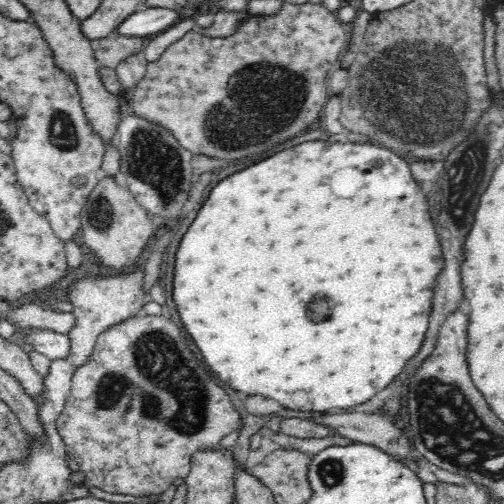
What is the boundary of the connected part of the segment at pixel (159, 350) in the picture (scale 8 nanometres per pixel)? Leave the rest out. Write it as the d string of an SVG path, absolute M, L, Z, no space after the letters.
M145 313L113 324L108 332L104 332L102 336L98 335L94 352L90 356L90 362L80 366L70 380L69 397L56 421L57 433L62 438L70 458L78 464L79 470L86 474L86 478L92 486L112 494L146 498L160 496L169 486L172 486L172 482L176 478L185 479L188 476L189 464L192 462L193 455L196 452L214 449L224 436L238 430L238 426L240 426L239 414L233 407L230 397L222 387L213 381L206 369L198 364L198 360L192 356L192 352L186 346L186 340L182 338L182 332L178 330L178 326L163 315L156 316Z

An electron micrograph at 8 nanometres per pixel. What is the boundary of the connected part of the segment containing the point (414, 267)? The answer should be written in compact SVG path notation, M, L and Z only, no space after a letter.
M306 142L306 144L294 146L290 150L282 150L276 156L272 156L268 160L262 160L258 164L252 164L252 166L240 170L240 172L234 172L234 174L230 174L228 178L224 178L222 182L218 182L212 188L210 196L206 198L206 202L198 210L198 216L192 220L192 224L184 232L184 236L180 240L180 246L176 250L176 258L174 258L174 280L172 280L172 298L174 299L174 304L176 304L176 310L178 310L180 322L184 324L186 334L190 336L190 340L196 346L198 354L202 356L202 362L206 364L206 368L214 374L213 378L224 382L234 392L244 392L246 397L268 396L268 398L280 402L281 406L288 408L288 410L296 410L296 412L330 412L330 410L350 410L350 408L356 408L360 404L366 404L368 400L372 400L380 390L384 390L402 372L402 366L406 364L408 356L412 356L418 350L418 346L420 346L420 342L424 338L424 332L428 328L426 324L428 324L428 312L430 312L430 296L432 296L432 290L430 288L432 288L432 282L434 282L434 272L438 272L438 236L436 236L434 226L432 226L430 216L428 216L426 198L420 192L420 186L416 182L412 182L408 164L400 156L396 156L394 152L384 150L384 148L378 148L378 146L372 146L372 144L354 144L354 142L346 142L346 144L340 144L340 142L336 142L336 144L334 142L332 144L330 142Z

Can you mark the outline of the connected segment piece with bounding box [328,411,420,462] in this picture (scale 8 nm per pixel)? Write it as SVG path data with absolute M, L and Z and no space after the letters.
M334 414L328 416L328 427L338 431L338 434L350 438L352 442L361 442L377 446L398 462L420 462L418 452L412 446L410 438L406 438L400 428L396 428L384 414Z

